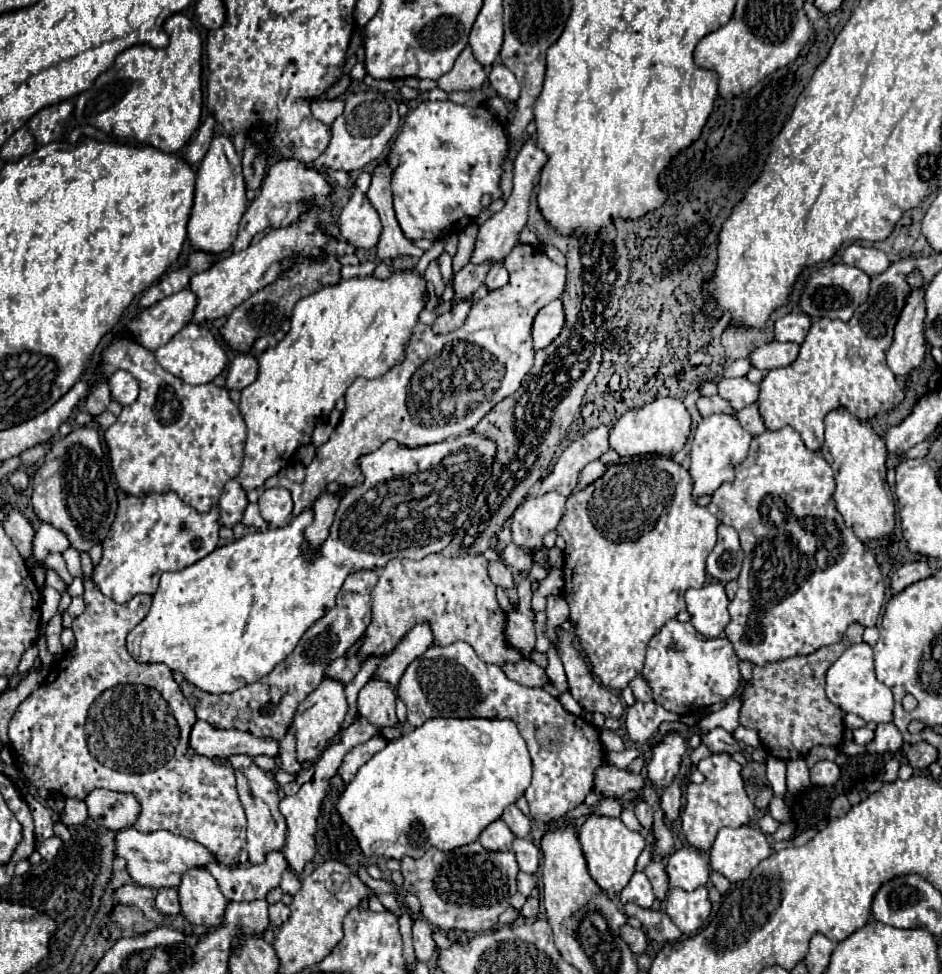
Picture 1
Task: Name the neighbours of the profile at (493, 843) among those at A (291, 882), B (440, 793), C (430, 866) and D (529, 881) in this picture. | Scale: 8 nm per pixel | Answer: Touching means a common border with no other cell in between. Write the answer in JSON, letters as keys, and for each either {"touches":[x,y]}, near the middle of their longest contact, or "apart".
{"A":"apart","B":{"touches":[487,825]},"C":{"touches":[490,849]},"D":"apart"}

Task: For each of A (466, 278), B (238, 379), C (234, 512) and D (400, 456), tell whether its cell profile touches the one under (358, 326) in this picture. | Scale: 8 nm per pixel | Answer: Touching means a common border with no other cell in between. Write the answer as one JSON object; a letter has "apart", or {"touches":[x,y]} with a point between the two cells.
{"A":"apart","B":{"touches":[257,374]},"C":{"touches":[241,485]},"D":"apart"}

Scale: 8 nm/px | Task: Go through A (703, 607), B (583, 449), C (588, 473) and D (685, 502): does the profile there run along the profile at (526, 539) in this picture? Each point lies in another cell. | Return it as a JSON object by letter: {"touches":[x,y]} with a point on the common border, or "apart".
{"A":"apart","B":{"touches":[552,491]},"C":"apart","D":{"touches":[563,513]}}

